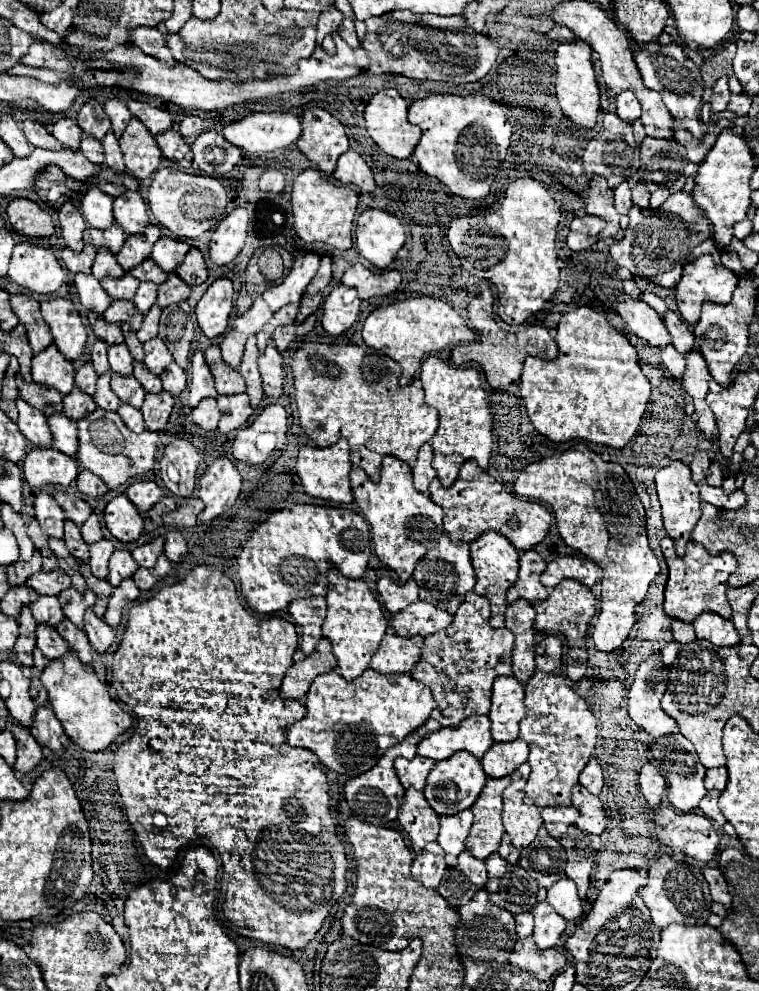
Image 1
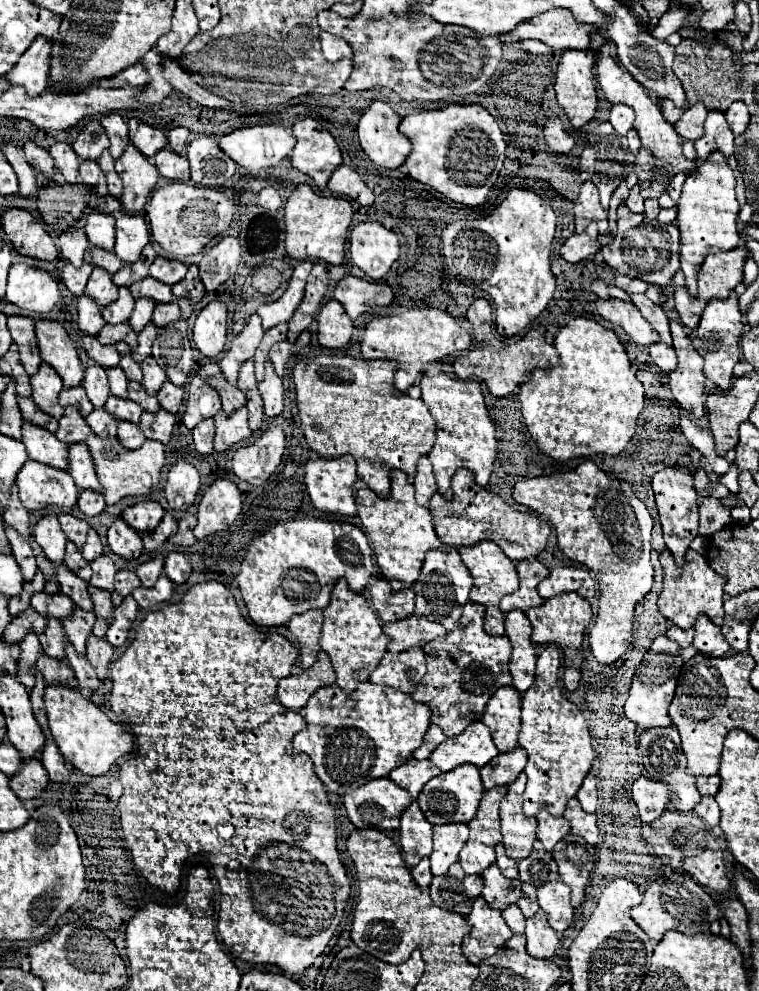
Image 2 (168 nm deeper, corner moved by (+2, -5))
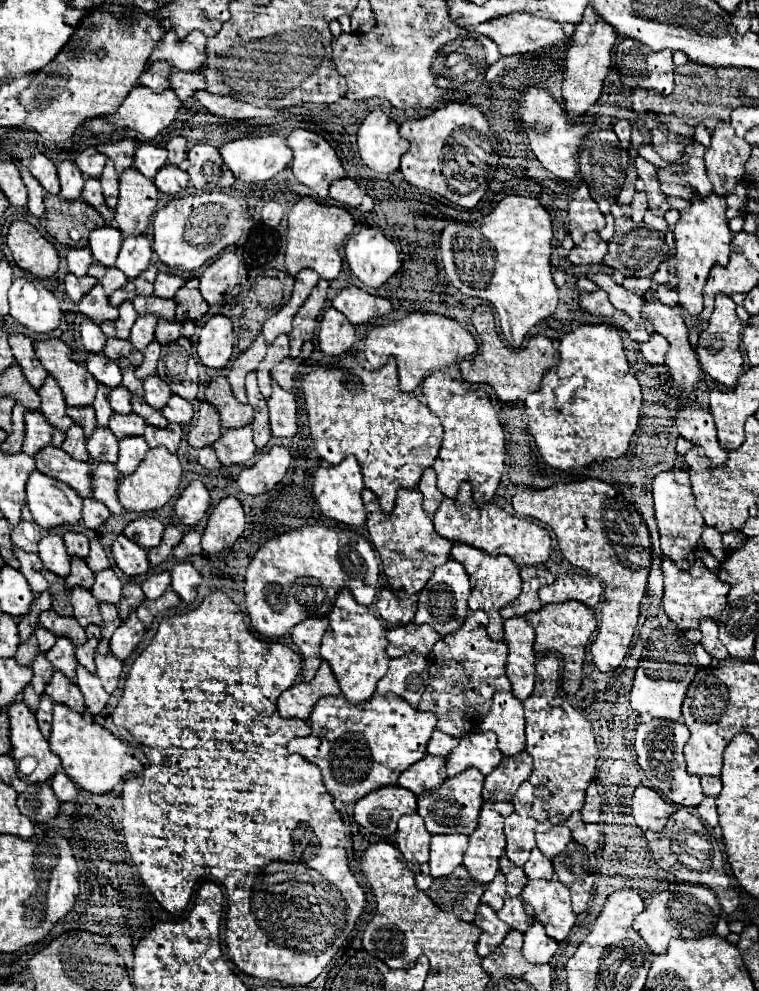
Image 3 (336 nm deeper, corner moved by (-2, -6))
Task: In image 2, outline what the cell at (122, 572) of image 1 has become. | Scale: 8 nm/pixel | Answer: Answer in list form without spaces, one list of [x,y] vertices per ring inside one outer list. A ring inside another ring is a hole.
[[[120,569],[116,573],[116,587],[114,587],[114,593],[112,593],[112,603],[118,605],[122,603],[122,599],[126,595],[130,595],[136,587],[140,585],[140,579],[134,571],[128,571],[128,569]]]

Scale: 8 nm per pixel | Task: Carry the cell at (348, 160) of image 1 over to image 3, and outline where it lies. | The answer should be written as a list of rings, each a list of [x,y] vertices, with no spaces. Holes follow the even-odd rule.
[[[342,178],[330,184],[330,198],[334,198],[342,206],[356,208],[360,212],[372,212],[374,200],[352,180],[352,178]]]

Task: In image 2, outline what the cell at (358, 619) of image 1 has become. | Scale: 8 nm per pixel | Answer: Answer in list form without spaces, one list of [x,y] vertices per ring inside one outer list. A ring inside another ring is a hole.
[[[338,579],[332,589],[330,603],[324,609],[324,625],[320,635],[320,647],[328,653],[338,677],[336,685],[350,695],[356,683],[368,681],[370,671],[374,671],[386,653],[386,645],[388,635],[382,631],[382,619],[378,619],[378,613],[368,605],[364,595],[350,591],[346,579]]]

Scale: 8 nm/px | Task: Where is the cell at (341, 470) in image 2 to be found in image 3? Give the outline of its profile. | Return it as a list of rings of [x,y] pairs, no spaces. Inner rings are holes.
[[[354,456],[346,458],[338,466],[318,468],[314,474],[314,486],[312,488],[314,488],[314,496],[318,500],[318,506],[326,518],[332,518],[332,520],[348,524],[348,526],[362,526],[366,522],[364,502],[360,498],[360,494],[364,490],[364,480],[362,480],[360,464],[358,464],[358,460],[354,460]]]

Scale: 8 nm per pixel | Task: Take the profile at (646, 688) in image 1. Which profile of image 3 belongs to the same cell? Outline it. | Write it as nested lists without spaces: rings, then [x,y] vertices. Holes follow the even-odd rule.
[[[654,664],[654,676],[646,676],[642,668],[636,668],[634,686],[630,692],[630,704],[638,714],[646,714],[652,718],[668,718],[668,720],[680,720],[682,718],[682,702],[686,696],[686,690],[690,682],[694,680],[698,666],[686,666],[678,668],[678,664]]]

